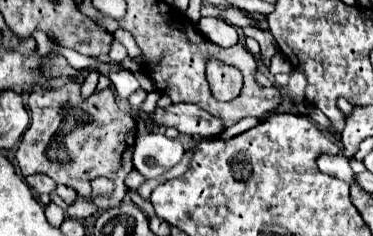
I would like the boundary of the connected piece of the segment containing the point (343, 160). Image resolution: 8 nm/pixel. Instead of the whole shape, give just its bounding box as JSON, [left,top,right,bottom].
[317,154,353,184]

